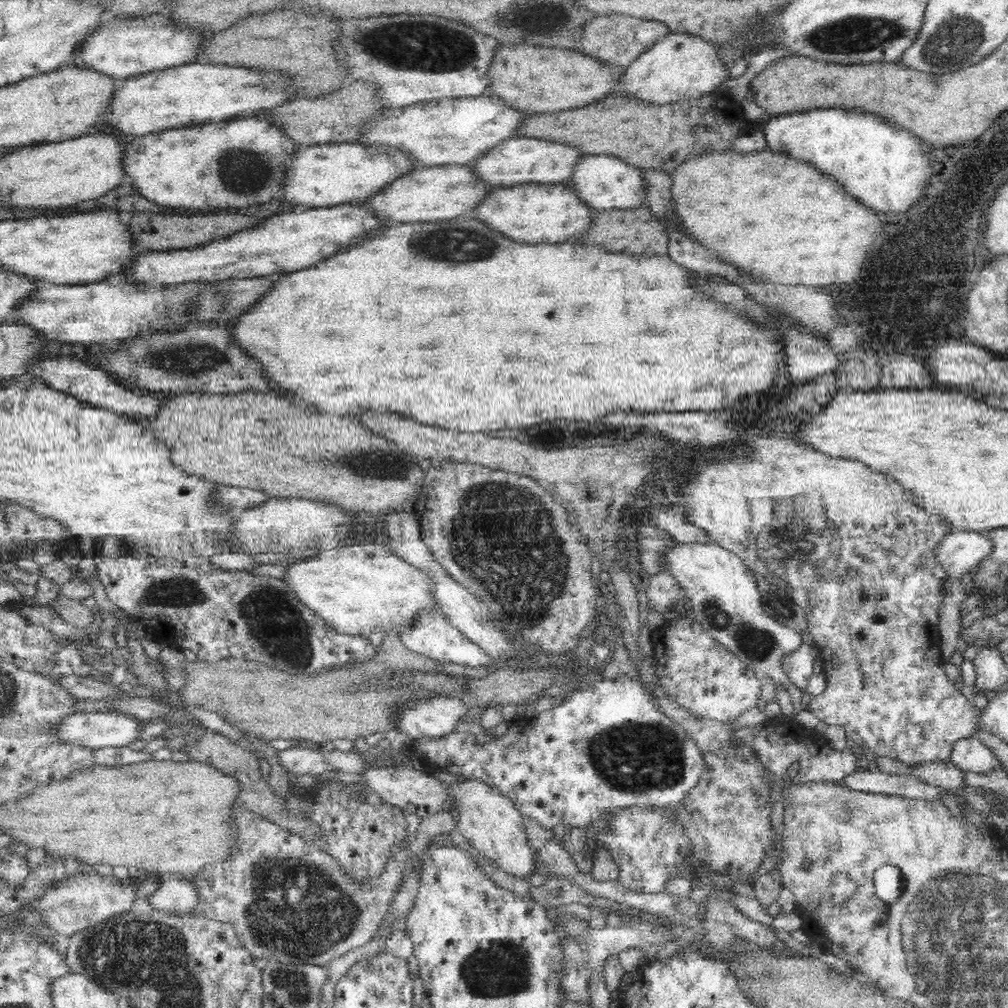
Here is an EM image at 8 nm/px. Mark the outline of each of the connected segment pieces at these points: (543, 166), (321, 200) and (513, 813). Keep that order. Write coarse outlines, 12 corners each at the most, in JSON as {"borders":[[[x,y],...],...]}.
{"borders":[[[516,136],[470,164],[492,186],[566,184],[587,152]],[[300,146],[281,202],[365,204],[425,166],[407,149]],[[480,781],[452,784],[458,830],[517,879],[536,850],[512,799]]]}

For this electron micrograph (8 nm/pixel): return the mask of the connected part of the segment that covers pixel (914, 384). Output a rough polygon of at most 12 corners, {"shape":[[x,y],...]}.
{"shape":[[914,356],[879,360],[886,389],[936,388],[930,369]]}

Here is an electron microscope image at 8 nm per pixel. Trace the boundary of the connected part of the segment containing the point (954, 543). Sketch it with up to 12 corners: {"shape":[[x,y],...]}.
{"shape":[[960,530],[939,546],[950,580],[968,579],[992,554],[988,531]]}

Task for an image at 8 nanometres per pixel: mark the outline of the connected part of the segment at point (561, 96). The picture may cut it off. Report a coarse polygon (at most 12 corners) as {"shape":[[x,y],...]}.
{"shape":[[503,45],[491,94],[522,112],[617,93],[624,67],[568,49]]}

